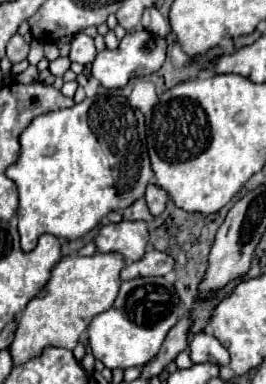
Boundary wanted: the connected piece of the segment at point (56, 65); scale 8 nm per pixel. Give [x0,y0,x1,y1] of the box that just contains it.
[48,57,70,77]

